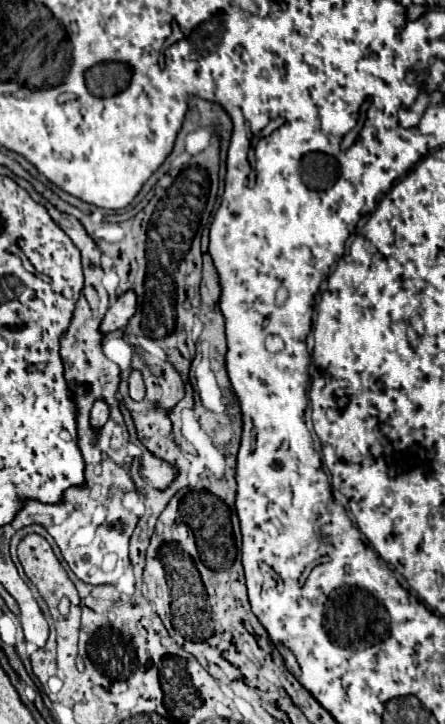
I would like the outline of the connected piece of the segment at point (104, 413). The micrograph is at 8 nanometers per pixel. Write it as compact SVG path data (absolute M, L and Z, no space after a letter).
M97 400L95 406L91 408L91 418L89 418L91 428L93 428L93 430L101 430L101 426L107 422L107 418L109 418L109 408L107 408L107 404L101 402L101 400Z

